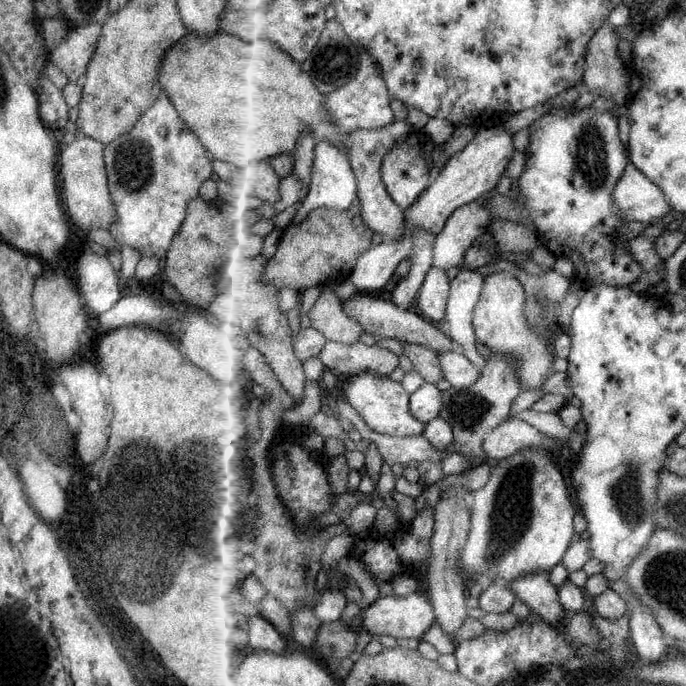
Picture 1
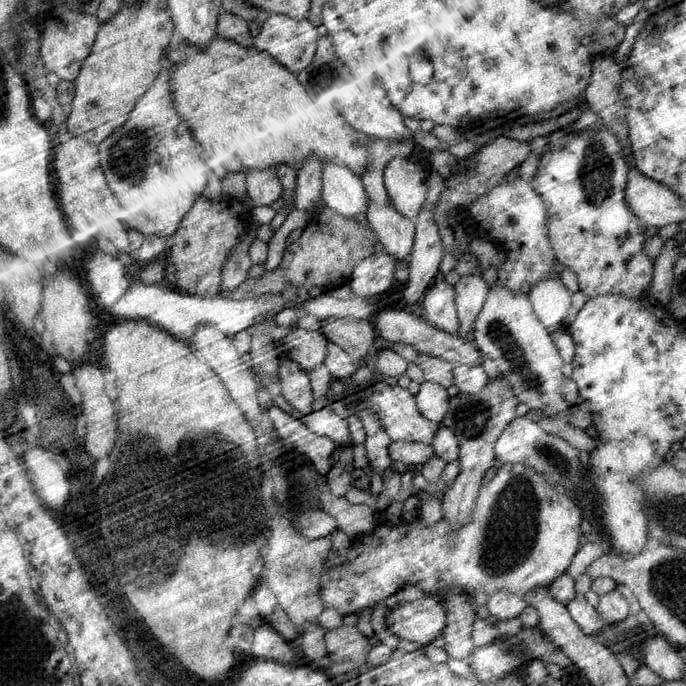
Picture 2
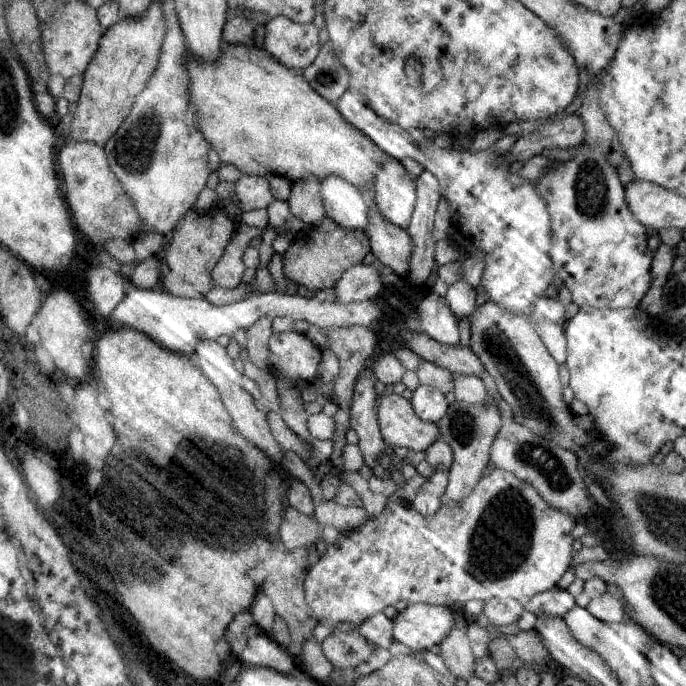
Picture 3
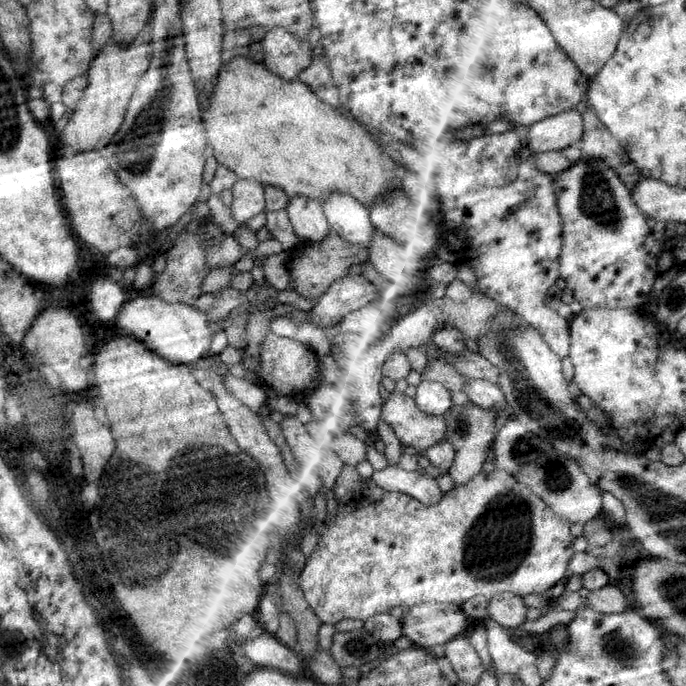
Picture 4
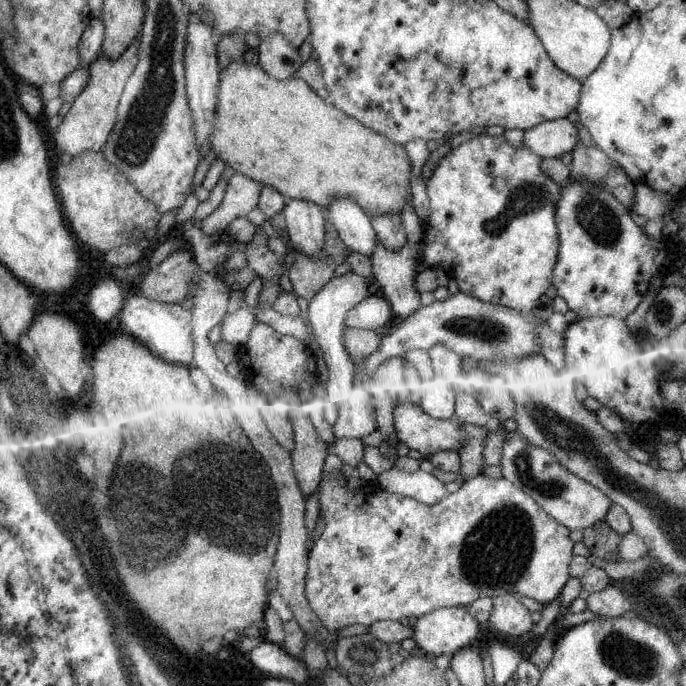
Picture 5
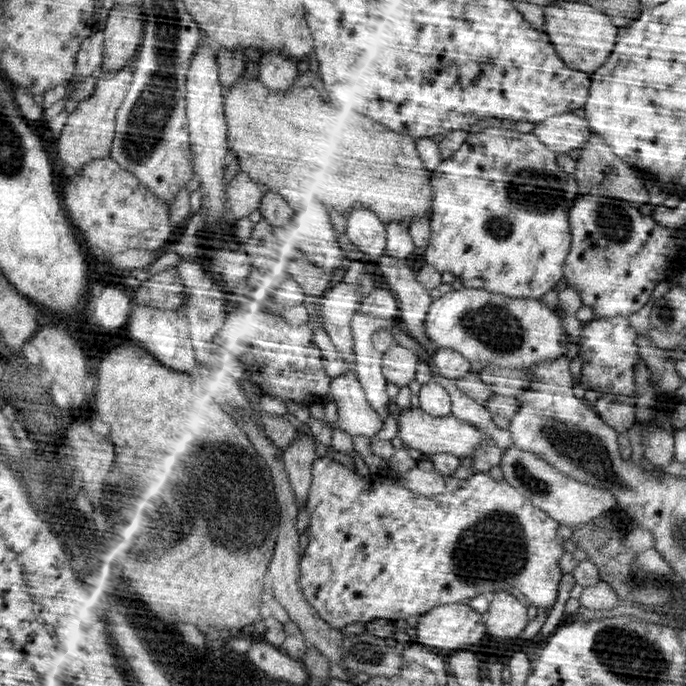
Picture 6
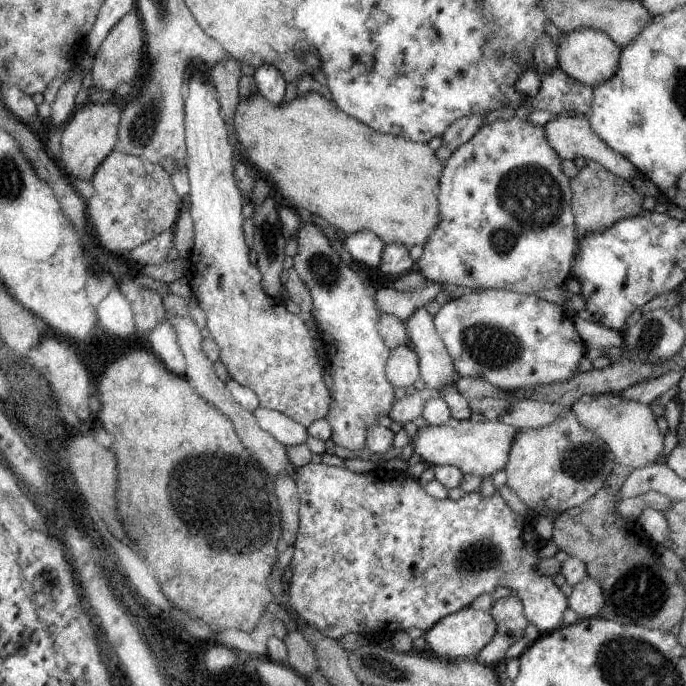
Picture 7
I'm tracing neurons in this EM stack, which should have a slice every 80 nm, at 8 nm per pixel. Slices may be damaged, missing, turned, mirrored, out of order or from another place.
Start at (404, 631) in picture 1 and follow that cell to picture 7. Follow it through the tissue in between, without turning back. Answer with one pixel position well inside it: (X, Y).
(460, 635)

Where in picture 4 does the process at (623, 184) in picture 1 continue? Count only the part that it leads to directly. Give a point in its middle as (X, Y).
(667, 204)

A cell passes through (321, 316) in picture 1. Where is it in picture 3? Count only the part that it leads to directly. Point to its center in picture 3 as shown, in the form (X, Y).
(354, 345)

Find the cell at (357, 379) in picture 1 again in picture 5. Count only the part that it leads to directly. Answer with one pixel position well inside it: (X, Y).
(413, 426)

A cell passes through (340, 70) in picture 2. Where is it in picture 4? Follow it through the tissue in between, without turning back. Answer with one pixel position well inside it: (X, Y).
(319, 76)

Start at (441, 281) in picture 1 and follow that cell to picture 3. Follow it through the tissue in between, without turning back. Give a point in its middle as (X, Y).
(435, 317)

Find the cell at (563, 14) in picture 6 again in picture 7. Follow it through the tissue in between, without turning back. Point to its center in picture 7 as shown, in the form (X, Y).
(588, 55)

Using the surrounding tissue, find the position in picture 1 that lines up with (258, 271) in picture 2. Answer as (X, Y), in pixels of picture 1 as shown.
(251, 268)

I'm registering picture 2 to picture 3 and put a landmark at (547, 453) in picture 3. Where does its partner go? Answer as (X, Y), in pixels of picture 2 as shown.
(553, 449)

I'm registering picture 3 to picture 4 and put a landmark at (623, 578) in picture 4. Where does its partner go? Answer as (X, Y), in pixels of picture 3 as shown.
(621, 583)

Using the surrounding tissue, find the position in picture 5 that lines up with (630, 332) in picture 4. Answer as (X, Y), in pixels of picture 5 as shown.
(622, 339)

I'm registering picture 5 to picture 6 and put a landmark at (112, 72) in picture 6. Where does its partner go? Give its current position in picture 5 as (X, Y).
(108, 68)

